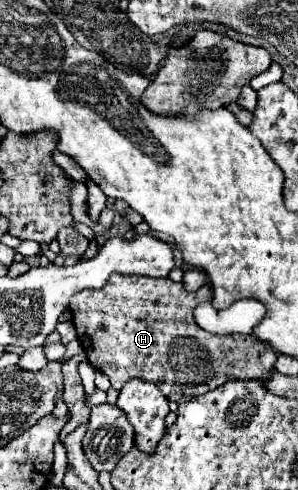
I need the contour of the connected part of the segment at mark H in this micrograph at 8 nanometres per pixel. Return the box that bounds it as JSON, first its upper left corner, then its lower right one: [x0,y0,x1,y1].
[69,274,277,404]

